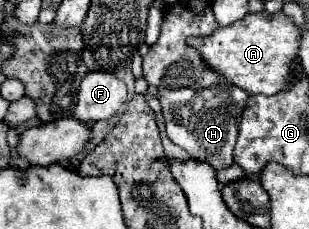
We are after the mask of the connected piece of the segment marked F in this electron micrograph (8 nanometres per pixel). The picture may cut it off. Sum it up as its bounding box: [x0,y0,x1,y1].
[74,72,126,124]

